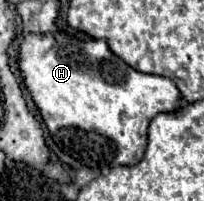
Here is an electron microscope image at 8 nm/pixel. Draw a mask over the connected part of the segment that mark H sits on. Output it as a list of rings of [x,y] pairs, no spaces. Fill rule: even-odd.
[[[63,31],[23,35],[17,69],[21,71],[23,83],[35,107],[39,109],[55,145],[69,157],[93,169],[139,163],[145,153],[147,129],[151,119],[159,113],[175,111],[181,103],[181,93],[171,79],[135,71],[123,59],[119,59],[105,41],[81,41]]]

